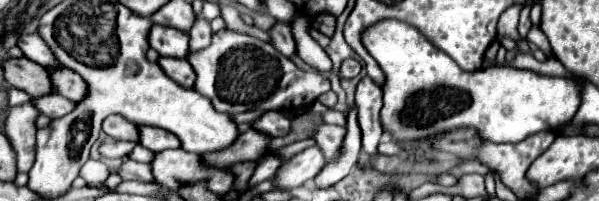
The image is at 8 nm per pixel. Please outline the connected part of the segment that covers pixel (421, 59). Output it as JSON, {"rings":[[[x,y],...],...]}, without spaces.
{"rings":[[[382,21],[364,33],[364,47],[376,59],[384,71],[384,107],[382,107],[382,125],[392,135],[396,143],[408,147],[416,139],[430,137],[448,129],[458,127],[476,127],[480,137],[492,143],[518,143],[524,137],[544,131],[560,129],[560,125],[572,121],[576,109],[580,107],[580,83],[564,77],[544,77],[532,71],[520,71],[512,67],[490,67],[464,71],[460,69],[444,51],[436,49],[416,27],[400,21]]]}

